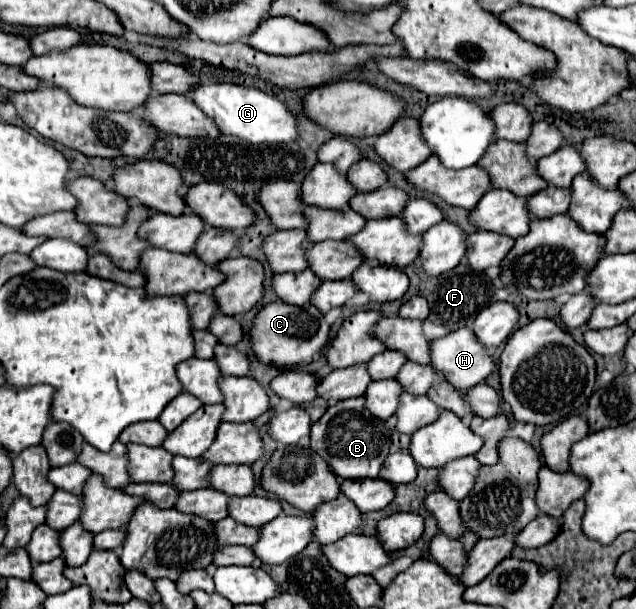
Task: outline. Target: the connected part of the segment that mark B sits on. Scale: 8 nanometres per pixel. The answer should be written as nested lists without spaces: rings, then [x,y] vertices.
[[[364,396],[340,400],[312,424],[312,450],[316,450],[340,478],[376,478],[386,456],[390,454],[396,418],[380,420],[364,408],[364,402]]]

